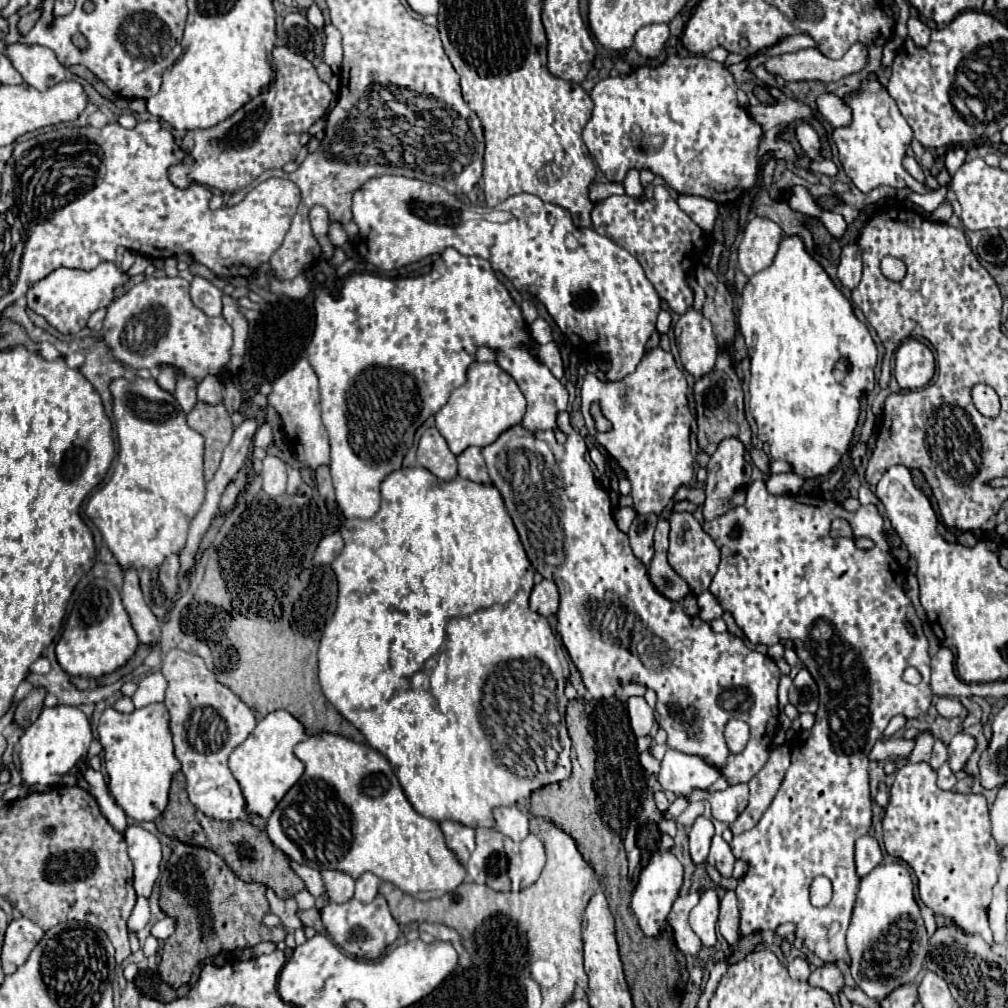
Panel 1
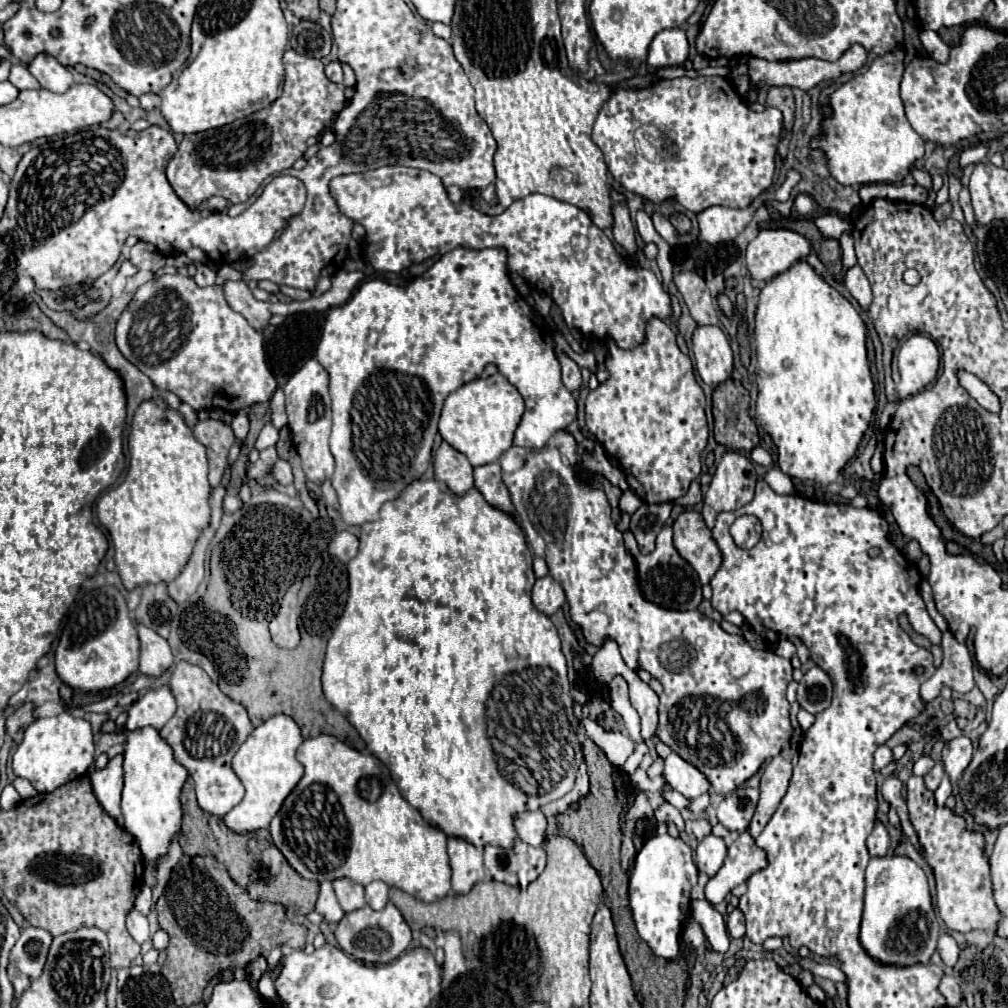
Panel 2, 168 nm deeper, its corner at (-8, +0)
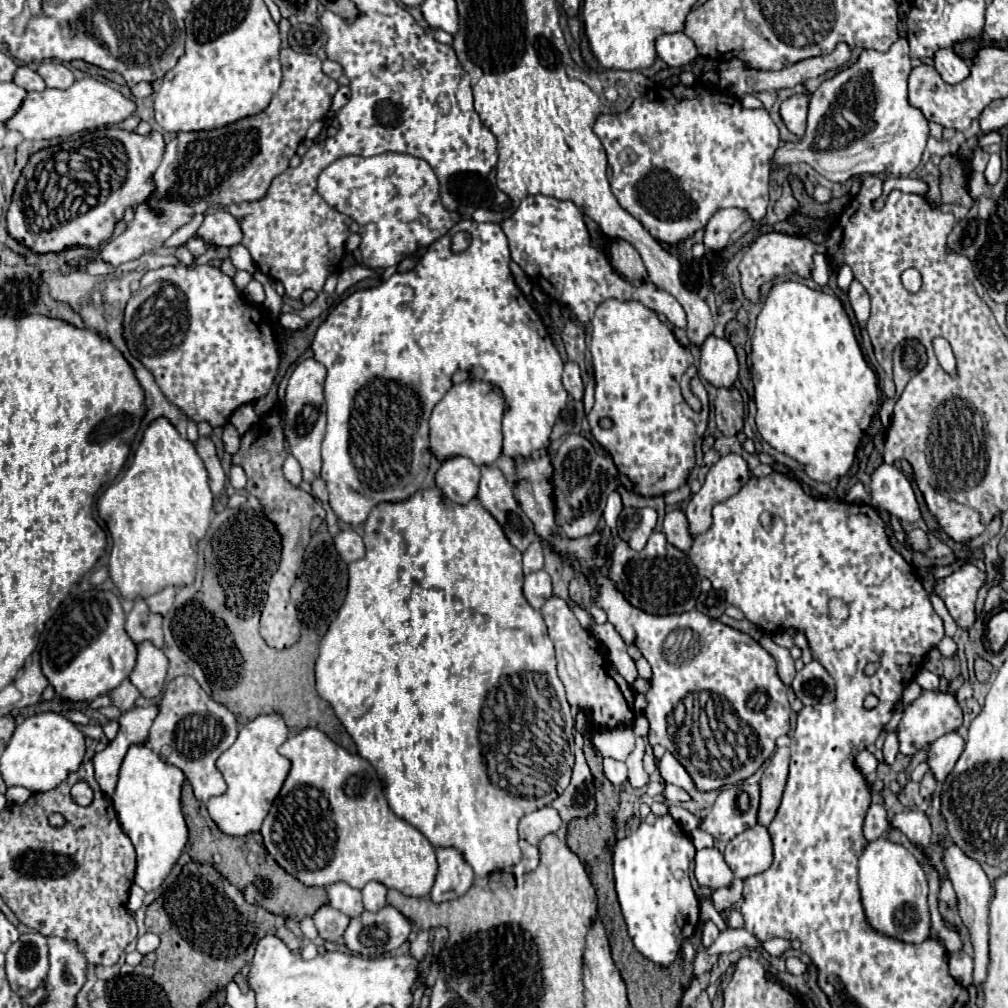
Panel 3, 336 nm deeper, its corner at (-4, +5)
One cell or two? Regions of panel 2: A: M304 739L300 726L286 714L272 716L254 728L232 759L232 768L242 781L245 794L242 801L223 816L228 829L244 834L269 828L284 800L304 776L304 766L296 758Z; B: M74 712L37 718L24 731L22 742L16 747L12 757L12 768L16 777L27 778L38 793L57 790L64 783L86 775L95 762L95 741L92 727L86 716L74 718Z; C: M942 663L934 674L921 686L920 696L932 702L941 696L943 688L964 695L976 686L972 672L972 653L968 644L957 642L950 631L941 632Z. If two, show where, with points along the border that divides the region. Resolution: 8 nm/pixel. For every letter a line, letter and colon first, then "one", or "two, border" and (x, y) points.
A: one
B: one
C: one

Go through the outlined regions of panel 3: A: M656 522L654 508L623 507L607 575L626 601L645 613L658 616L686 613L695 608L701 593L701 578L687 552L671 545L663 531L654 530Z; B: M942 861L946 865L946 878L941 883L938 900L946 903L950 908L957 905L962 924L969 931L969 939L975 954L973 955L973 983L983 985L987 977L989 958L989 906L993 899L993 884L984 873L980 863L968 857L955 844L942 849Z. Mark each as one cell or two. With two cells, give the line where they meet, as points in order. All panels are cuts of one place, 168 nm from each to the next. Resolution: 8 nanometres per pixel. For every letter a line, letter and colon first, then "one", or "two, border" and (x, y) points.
A: two, border (655, 530), (649, 535), (645, 545), (639, 550), (632, 548), (624, 540), (618, 539)
B: two, border (947, 878), (955, 893), (957, 904)

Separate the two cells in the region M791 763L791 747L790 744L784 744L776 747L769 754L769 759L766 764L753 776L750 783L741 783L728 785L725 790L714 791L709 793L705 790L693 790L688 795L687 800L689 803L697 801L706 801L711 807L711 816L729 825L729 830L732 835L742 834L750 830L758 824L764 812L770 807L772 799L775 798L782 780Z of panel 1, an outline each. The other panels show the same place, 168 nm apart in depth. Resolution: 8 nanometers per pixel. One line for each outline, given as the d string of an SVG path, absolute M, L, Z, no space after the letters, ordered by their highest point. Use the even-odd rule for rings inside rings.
M790 744L778 746L771 751L766 764L750 780L746 809L729 825L732 835L742 834L758 824L782 785L790 763Z
M749 783L728 785L725 790L712 793L696 789L688 795L687 800L689 803L701 800L708 802L712 809L711 816L724 824L731 825L746 809L749 802Z

